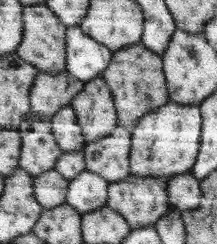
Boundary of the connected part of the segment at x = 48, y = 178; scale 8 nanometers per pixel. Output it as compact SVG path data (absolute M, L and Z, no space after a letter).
M50 170L37 175L35 181L35 197L45 210L62 205L67 199L67 190L70 189L68 179L60 175L59 171Z

